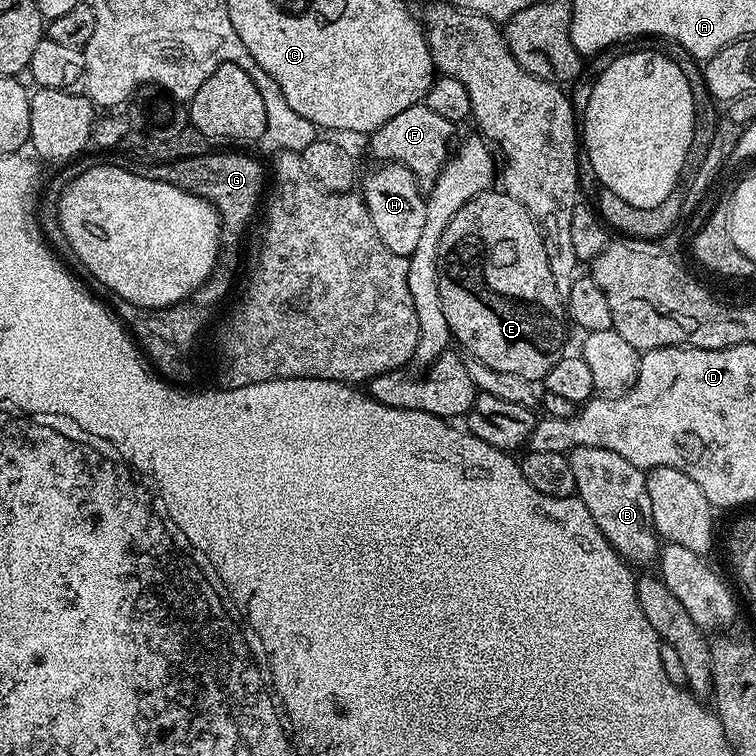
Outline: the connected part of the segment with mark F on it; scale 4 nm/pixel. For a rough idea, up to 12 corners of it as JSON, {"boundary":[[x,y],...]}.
{"boundary":[[421,102],[371,132],[377,161],[401,164],[427,194],[454,125]]}

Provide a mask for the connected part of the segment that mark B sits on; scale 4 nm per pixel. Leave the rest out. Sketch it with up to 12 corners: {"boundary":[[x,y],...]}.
{"boundary":[[614,450],[567,453],[576,495],[637,569],[662,547],[645,469]]}

